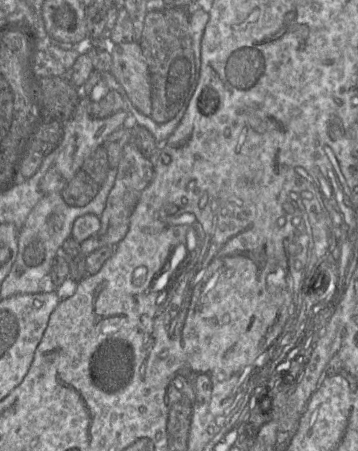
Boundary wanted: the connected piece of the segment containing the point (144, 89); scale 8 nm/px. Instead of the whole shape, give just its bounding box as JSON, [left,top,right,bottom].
[110,42,152,115]

